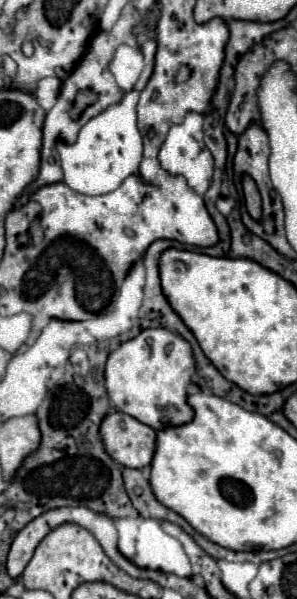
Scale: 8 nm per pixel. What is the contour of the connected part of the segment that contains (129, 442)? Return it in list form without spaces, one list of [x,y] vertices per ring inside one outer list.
[[[110,412],[100,424],[100,436],[112,460],[126,468],[148,466],[154,454],[156,430],[124,412]]]

